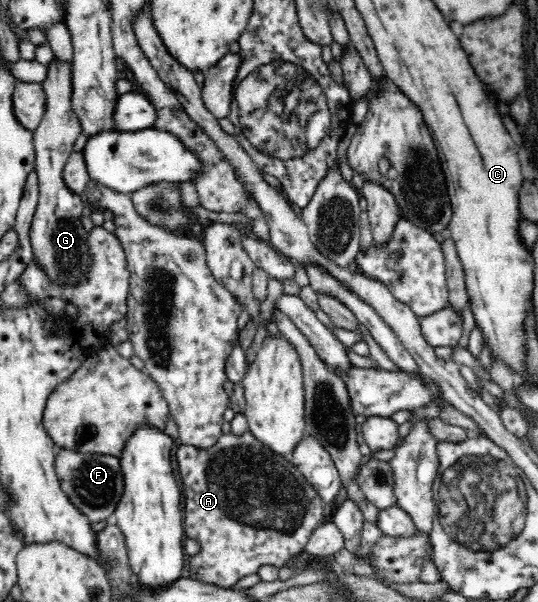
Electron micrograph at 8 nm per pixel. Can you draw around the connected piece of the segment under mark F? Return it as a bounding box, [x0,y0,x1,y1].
[55,449,125,523]

